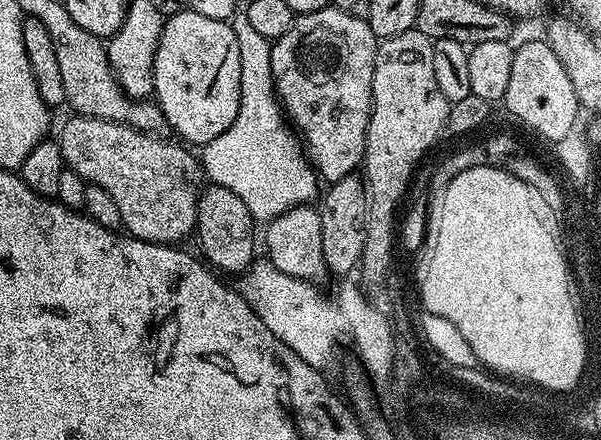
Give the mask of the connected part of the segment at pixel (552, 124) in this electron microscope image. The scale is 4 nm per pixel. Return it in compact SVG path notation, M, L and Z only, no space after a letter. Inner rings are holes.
M548 39L525 40L513 49L511 78L507 82L503 107L543 139L558 142L570 135L579 113L577 89L575 82L567 78L559 58L555 58Z

